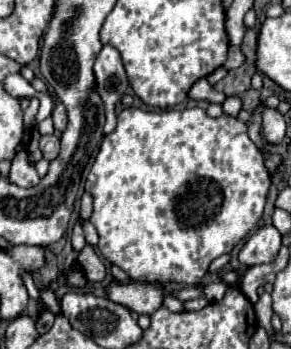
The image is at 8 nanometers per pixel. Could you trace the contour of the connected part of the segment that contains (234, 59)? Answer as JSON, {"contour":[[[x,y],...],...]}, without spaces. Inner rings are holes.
{"contour":[[[231,45],[231,47],[229,47],[227,61],[223,63],[223,67],[225,67],[225,69],[237,69],[237,67],[241,67],[245,61],[247,61],[247,59],[245,59],[245,55],[243,55],[241,47],[235,47],[235,45]]]}

